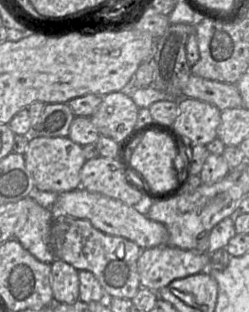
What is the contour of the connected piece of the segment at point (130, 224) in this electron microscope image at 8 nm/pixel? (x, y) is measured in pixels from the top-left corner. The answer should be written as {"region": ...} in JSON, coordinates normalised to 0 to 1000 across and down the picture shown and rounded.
{"region":[[[325,599],[293,612],[229,622],[209,657],[209,679],[213,689],[273,689],[349,705],[398,740],[446,756],[478,756],[522,769],[546,779],[566,798],[598,798],[675,782],[675,737],[655,718],[602,705],[534,660],[514,660],[478,641],[406,619],[361,615]]]}

